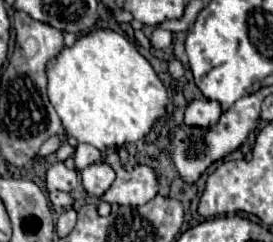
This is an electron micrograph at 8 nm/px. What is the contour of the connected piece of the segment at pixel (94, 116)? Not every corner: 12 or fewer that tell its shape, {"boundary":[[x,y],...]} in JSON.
{"boundary":[[96,27],[46,65],[62,127],[104,151],[142,139],[168,93]]}

